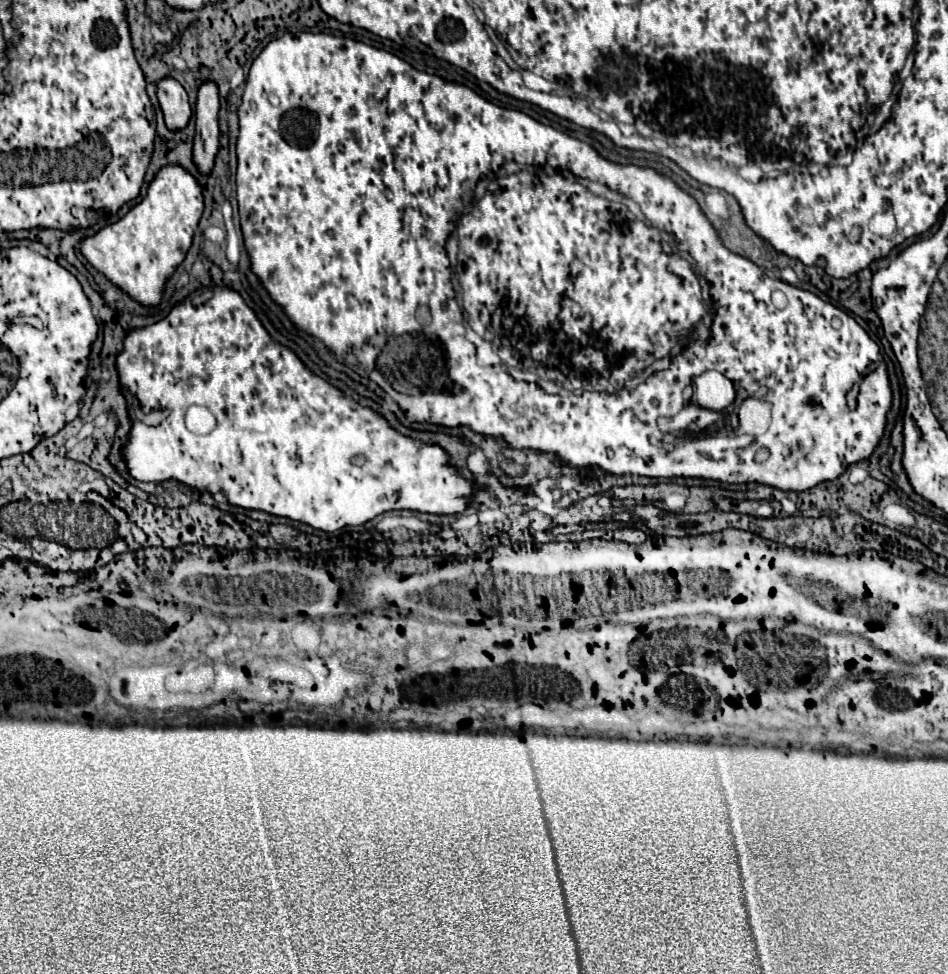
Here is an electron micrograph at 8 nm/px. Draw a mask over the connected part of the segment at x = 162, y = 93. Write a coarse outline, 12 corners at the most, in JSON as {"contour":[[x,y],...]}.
{"contour":[[166,76],[156,96],[166,126],[182,130],[192,116],[188,94]]}

